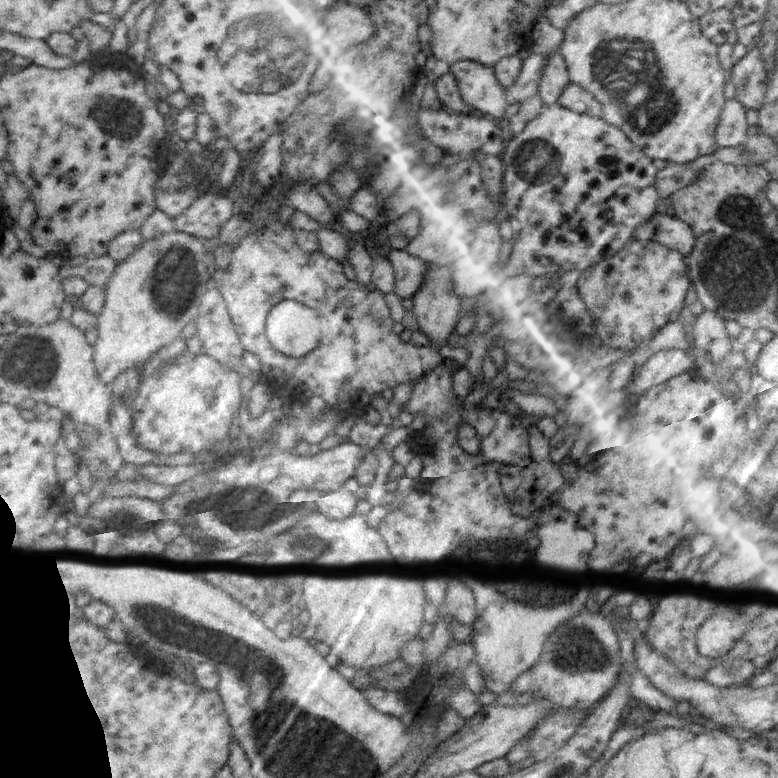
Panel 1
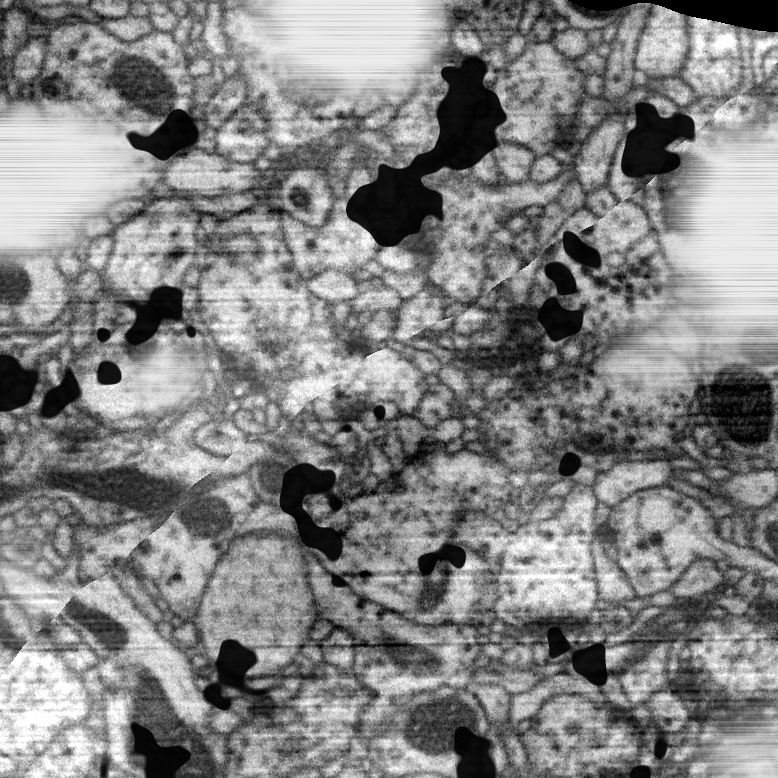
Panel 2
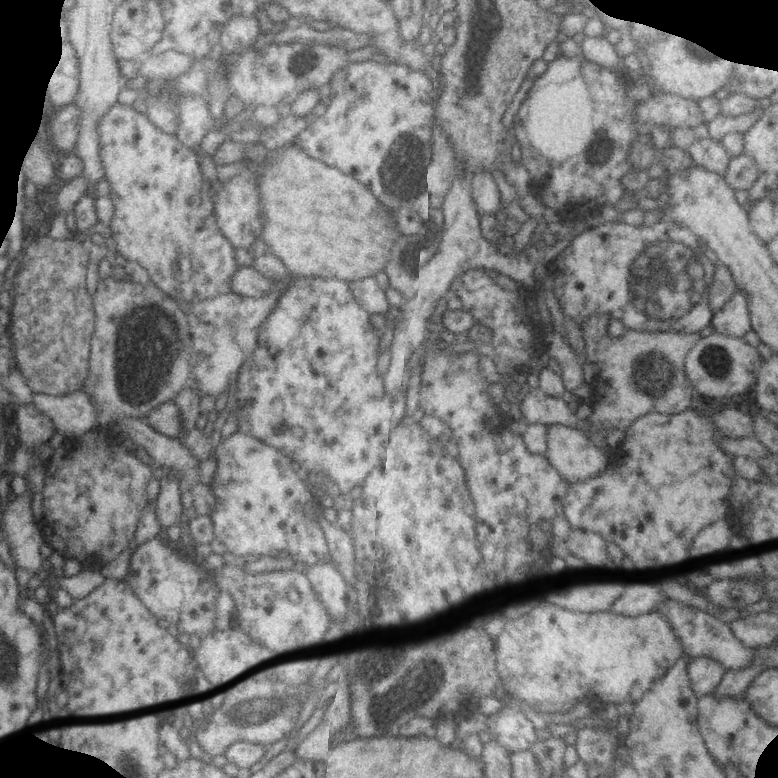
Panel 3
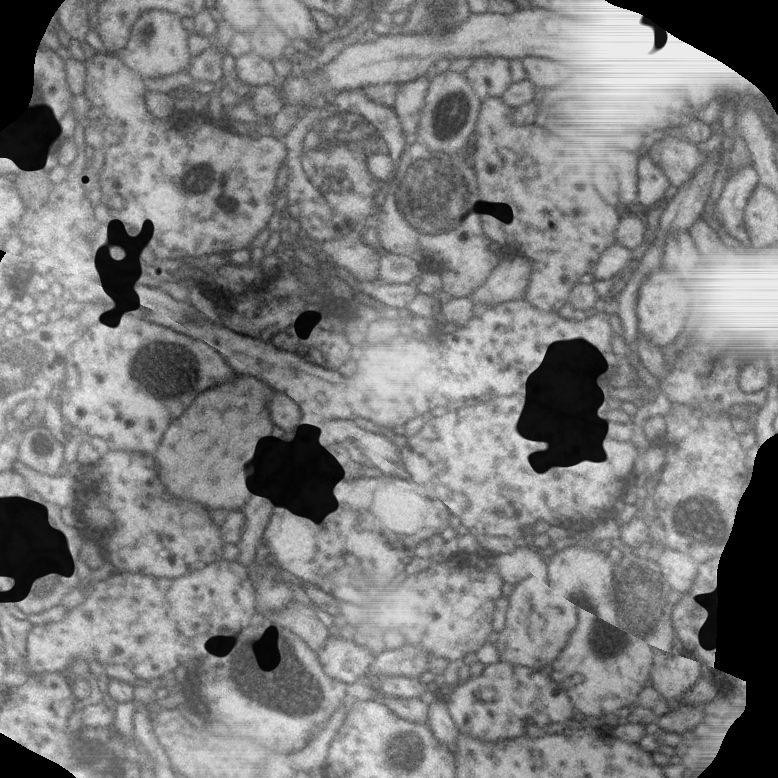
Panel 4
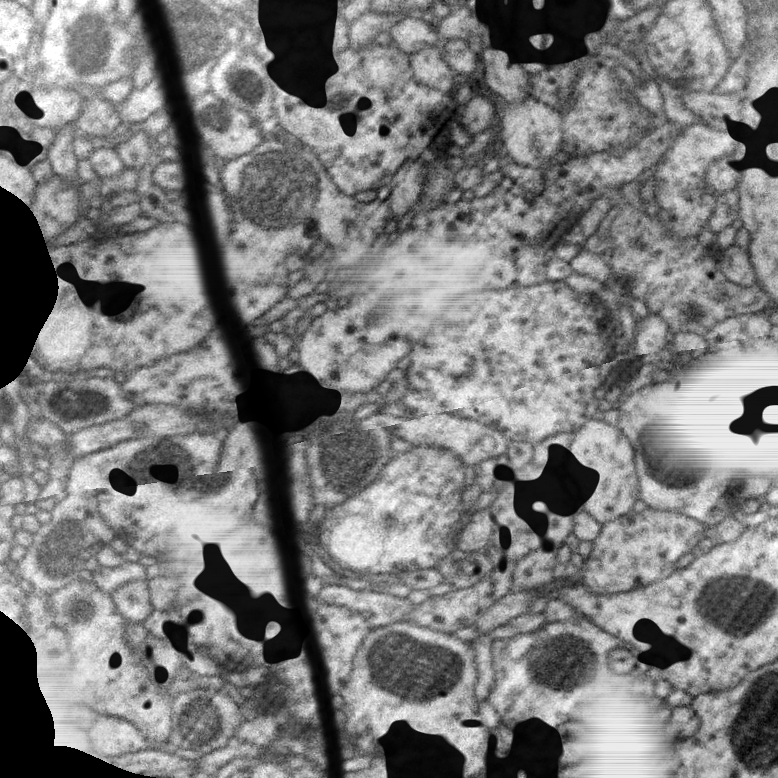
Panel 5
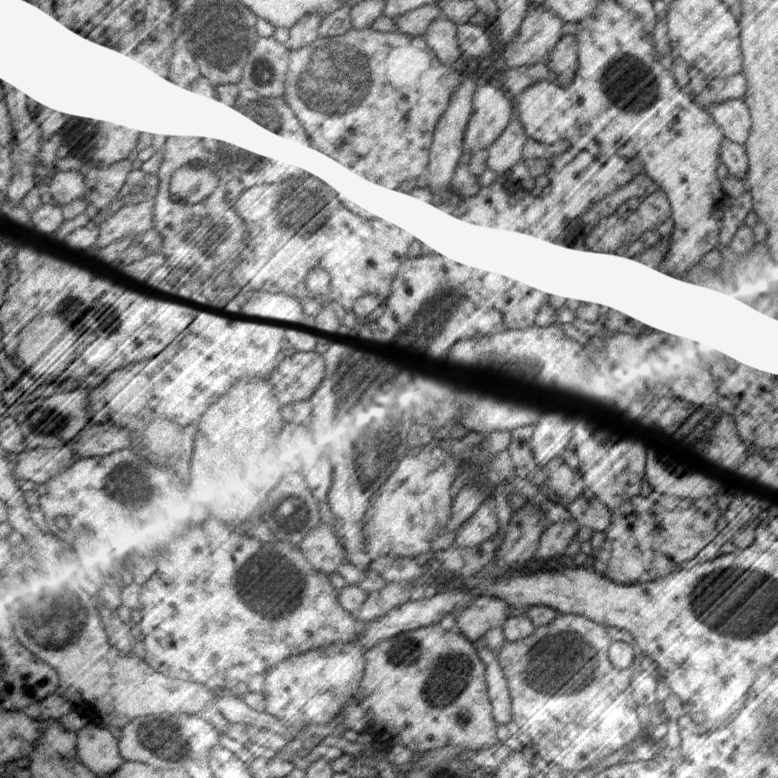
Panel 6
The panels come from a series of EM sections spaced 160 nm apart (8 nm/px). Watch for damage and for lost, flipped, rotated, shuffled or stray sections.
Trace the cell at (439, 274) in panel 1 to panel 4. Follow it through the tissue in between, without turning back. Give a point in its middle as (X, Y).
(510, 280)

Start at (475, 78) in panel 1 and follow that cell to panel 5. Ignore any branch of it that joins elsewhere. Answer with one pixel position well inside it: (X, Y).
(412, 34)

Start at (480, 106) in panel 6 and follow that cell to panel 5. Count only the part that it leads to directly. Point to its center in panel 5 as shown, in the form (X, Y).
(477, 116)

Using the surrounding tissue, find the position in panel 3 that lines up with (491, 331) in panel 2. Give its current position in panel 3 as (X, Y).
(515, 481)

